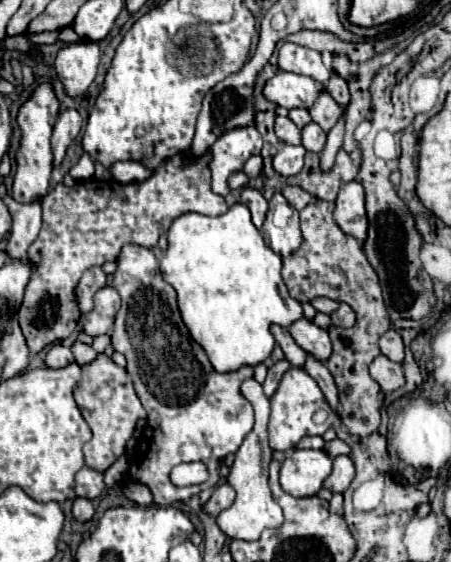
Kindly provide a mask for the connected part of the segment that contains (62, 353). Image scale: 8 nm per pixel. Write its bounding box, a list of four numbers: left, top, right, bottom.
[45,343,75,369]

